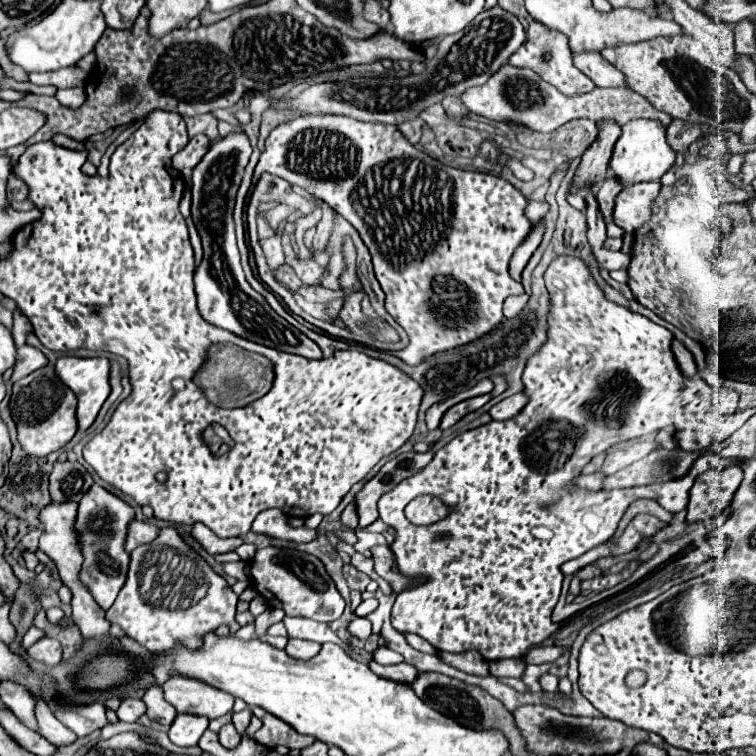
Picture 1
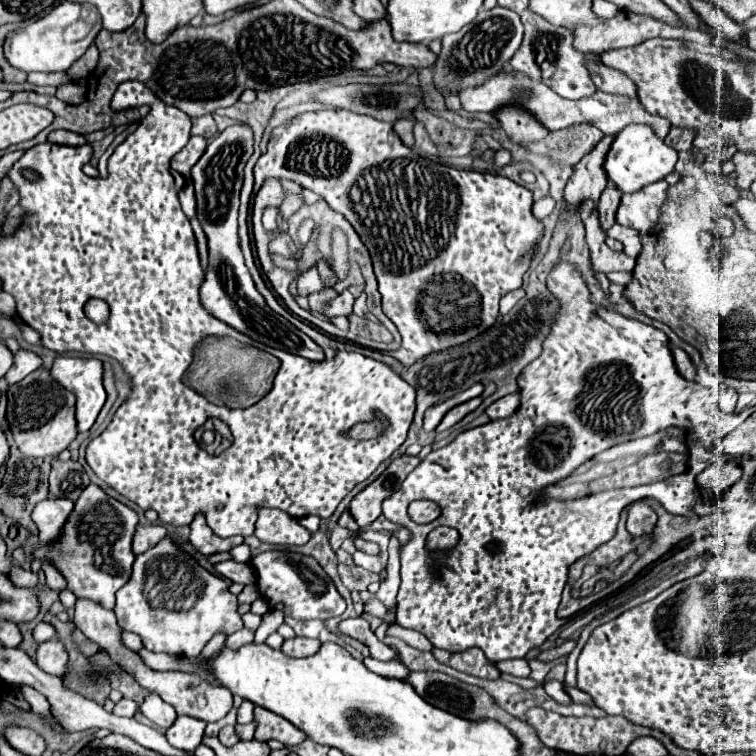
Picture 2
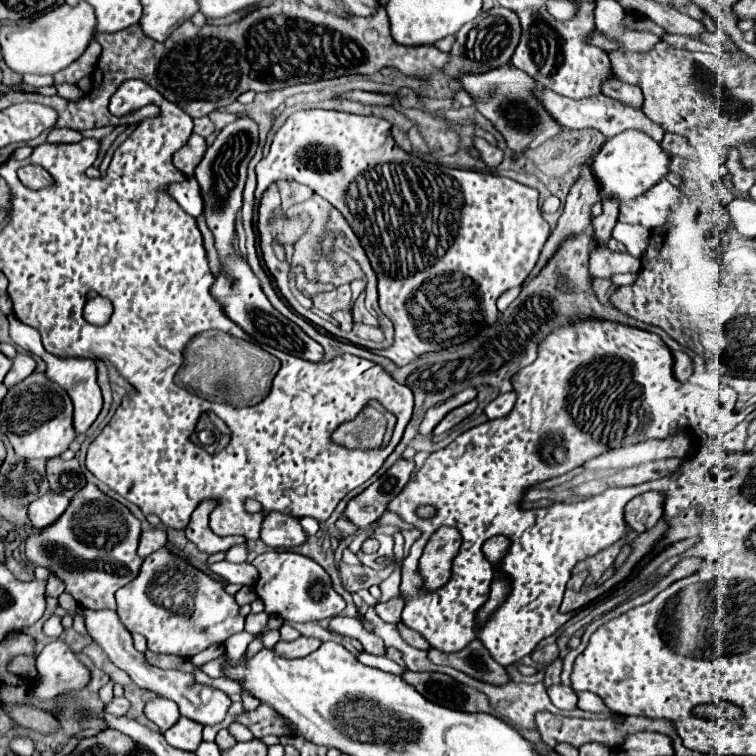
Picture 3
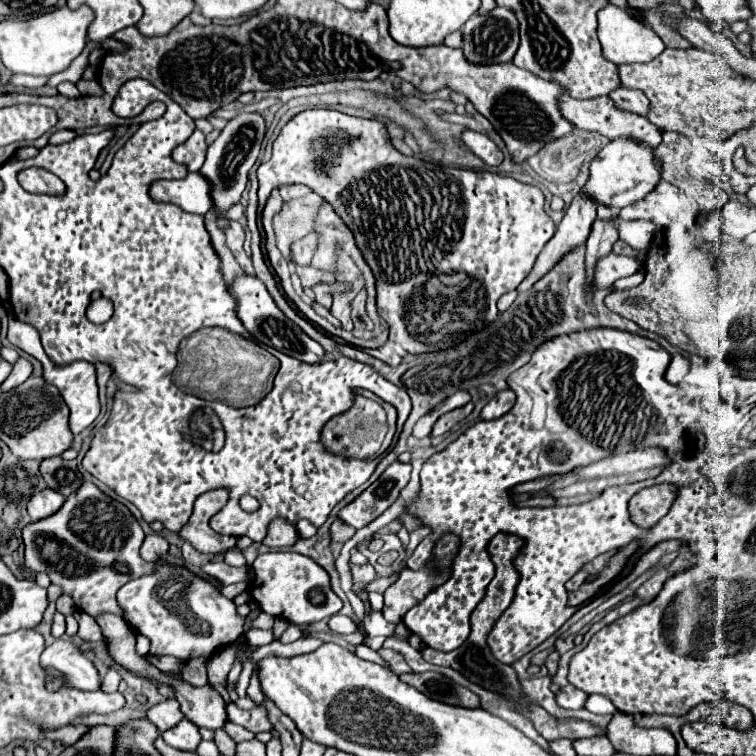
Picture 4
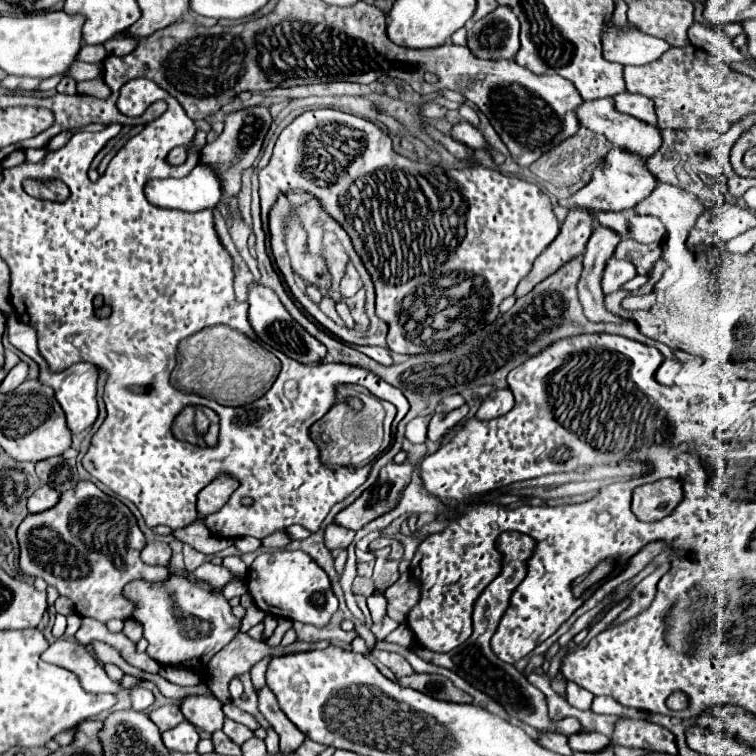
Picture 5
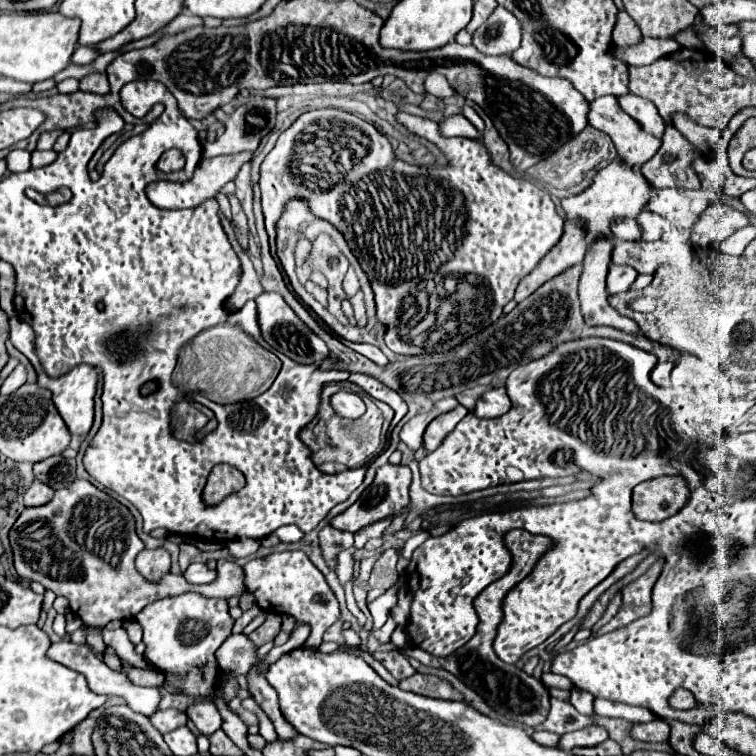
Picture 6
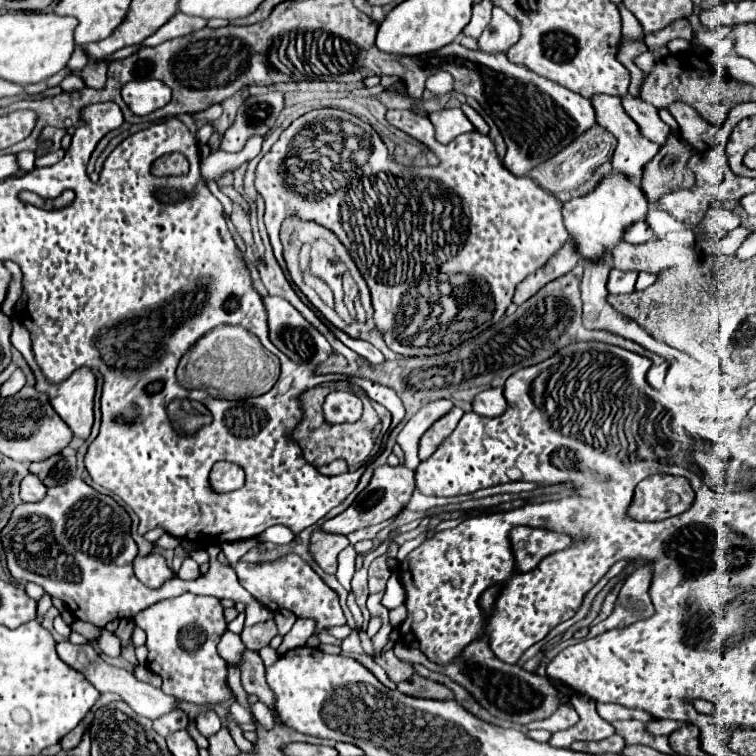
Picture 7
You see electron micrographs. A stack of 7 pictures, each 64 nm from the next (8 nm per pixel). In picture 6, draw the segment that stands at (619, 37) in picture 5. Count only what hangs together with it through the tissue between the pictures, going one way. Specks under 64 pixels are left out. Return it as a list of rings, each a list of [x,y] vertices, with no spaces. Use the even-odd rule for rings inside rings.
[[[644,38],[638,46],[632,46],[626,50],[614,50],[614,56],[624,60],[630,66],[646,66],[658,60],[660,56],[666,56],[680,48],[682,46],[675,39]]]

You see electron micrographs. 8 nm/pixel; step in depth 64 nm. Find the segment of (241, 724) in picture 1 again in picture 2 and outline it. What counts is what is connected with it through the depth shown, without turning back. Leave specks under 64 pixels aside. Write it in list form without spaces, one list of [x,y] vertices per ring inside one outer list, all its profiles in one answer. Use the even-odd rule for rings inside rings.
[[[243,700],[241,706],[238,708],[237,711],[237,723],[240,724],[248,724],[253,721],[253,710],[255,705],[248,701]]]

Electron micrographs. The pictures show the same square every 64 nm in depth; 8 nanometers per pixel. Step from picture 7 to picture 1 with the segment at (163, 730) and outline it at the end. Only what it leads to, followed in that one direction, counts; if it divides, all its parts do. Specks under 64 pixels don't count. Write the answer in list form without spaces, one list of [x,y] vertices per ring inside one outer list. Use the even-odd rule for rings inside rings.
[[[152,686],[150,690],[146,690],[146,694],[142,696],[144,704],[146,704],[146,716],[158,724],[170,726],[172,720],[176,718],[176,710],[172,704],[168,704],[162,696],[162,690],[158,686]]]

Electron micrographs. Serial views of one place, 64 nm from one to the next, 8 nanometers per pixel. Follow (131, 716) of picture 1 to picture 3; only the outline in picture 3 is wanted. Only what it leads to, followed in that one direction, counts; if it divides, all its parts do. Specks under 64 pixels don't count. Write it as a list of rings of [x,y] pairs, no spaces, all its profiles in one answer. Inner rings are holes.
[[[114,696],[110,704],[104,704],[104,710],[106,710],[108,714],[112,714],[112,716],[124,716],[128,708],[130,708],[130,702],[128,702],[124,696],[120,696],[120,698]]]

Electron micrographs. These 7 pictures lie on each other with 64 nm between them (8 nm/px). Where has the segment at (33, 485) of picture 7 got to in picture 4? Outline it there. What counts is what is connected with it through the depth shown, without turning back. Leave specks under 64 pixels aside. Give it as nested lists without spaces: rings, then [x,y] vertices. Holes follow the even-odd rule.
[[[44,488],[44,492],[38,492],[28,502],[28,514],[32,520],[42,520],[44,516],[54,514],[64,504],[64,500],[66,498],[60,496],[60,492],[52,492],[50,488]]]

